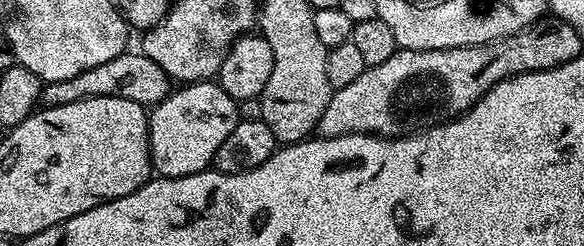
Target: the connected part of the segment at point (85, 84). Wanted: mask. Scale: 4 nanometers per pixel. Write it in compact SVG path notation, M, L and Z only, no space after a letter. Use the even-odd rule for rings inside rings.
M126 50L111 58L111 62L99 62L99 66L91 66L91 70L75 74L75 78L48 81L41 90L41 104L46 108L54 108L87 98L127 98L127 102L152 106L165 99L170 91L168 74L159 70L151 58L141 55L137 50Z

